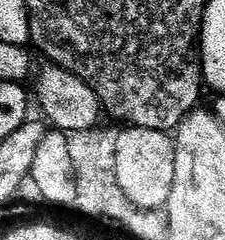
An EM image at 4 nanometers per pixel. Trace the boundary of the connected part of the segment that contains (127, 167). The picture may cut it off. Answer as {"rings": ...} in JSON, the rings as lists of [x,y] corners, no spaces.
{"rings":[[[129,126],[117,134],[115,144],[115,172],[118,174],[118,186],[123,188],[127,199],[138,210],[164,210],[171,200],[171,188],[175,188],[175,156],[176,144],[164,130]]]}

